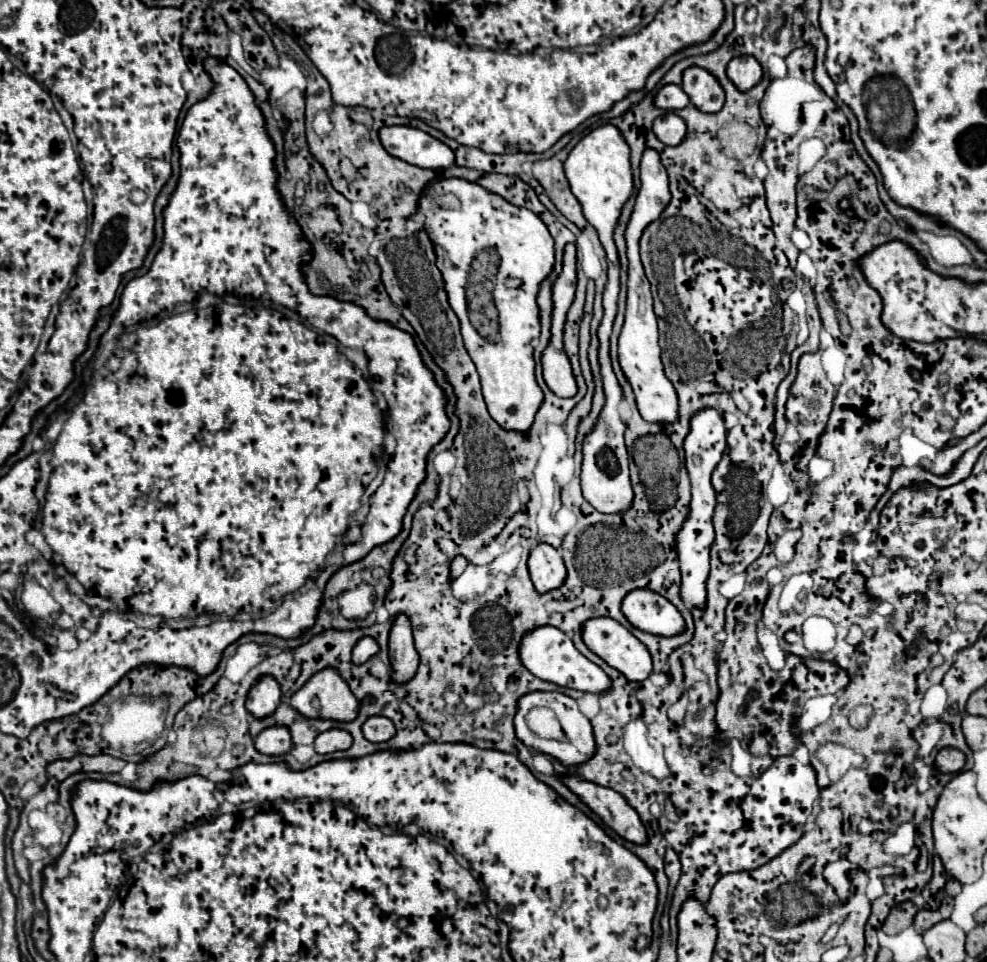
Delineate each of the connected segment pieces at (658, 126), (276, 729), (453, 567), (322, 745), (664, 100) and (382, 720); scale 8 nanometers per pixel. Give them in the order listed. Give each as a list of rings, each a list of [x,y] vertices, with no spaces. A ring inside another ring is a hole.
[[[669,112],[669,114],[655,118],[653,132],[663,144],[677,146],[685,138],[685,122],[675,112]]]
[[[275,724],[275,726],[261,730],[261,734],[257,734],[257,738],[255,738],[255,748],[259,752],[271,754],[271,756],[289,752],[291,750],[289,728],[281,728],[281,724]]]
[[[461,555],[455,557],[450,565],[450,579],[454,583],[457,578],[465,571],[468,561]]]
[[[331,728],[331,730],[317,734],[315,750],[319,754],[329,754],[335,750],[347,750],[351,746],[351,742],[353,742],[353,738],[349,732],[345,732],[343,728]]]
[[[665,84],[655,96],[653,96],[653,106],[655,108],[665,108],[665,110],[677,110],[685,108],[689,104],[689,96],[681,90],[677,84]]]
[[[367,716],[363,724],[363,734],[369,742],[387,742],[395,734],[395,726],[385,716]]]

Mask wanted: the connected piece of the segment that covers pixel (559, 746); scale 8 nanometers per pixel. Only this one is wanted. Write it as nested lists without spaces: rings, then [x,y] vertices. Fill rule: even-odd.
[[[527,692],[525,696],[521,696],[517,700],[517,714],[515,714],[515,730],[517,730],[517,738],[529,746],[531,750],[539,750],[539,752],[545,752],[545,754],[551,754],[551,756],[557,756],[563,764],[567,766],[579,766],[583,764],[587,758],[593,756],[595,752],[595,738],[593,738],[593,730],[591,730],[591,724],[589,720],[581,714],[577,702],[561,692]],[[531,706],[547,706],[555,712],[561,728],[563,728],[563,734],[567,736],[567,742],[549,742],[549,740],[543,740],[543,738],[537,738],[525,724],[525,714]]]

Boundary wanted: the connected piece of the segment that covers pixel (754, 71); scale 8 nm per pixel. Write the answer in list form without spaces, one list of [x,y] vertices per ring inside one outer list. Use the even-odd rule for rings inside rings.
[[[735,56],[727,66],[727,76],[739,90],[749,90],[761,82],[763,70],[753,56]]]

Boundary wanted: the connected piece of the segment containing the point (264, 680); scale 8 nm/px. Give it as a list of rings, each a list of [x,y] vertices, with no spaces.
[[[261,676],[261,680],[257,680],[257,684],[253,684],[253,688],[249,690],[247,710],[253,716],[263,718],[273,714],[279,702],[281,702],[281,688],[277,680],[273,680],[273,676]]]

